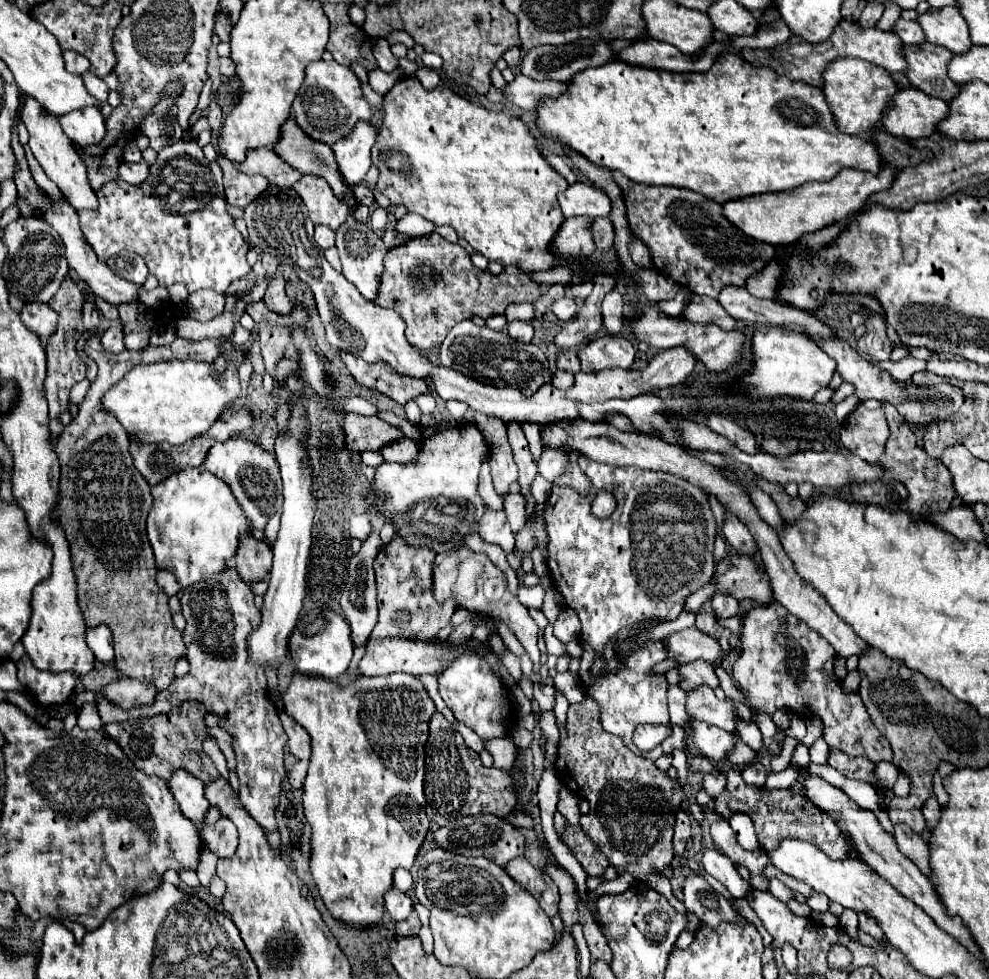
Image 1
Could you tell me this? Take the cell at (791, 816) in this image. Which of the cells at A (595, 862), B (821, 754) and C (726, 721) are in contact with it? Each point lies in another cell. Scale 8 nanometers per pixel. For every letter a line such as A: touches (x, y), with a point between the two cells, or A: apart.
A: apart
B: apart
C: apart

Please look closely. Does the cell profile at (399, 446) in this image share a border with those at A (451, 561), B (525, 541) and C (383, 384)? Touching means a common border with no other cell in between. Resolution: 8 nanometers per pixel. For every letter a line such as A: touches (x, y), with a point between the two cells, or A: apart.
A: apart
B: apart
C: apart

